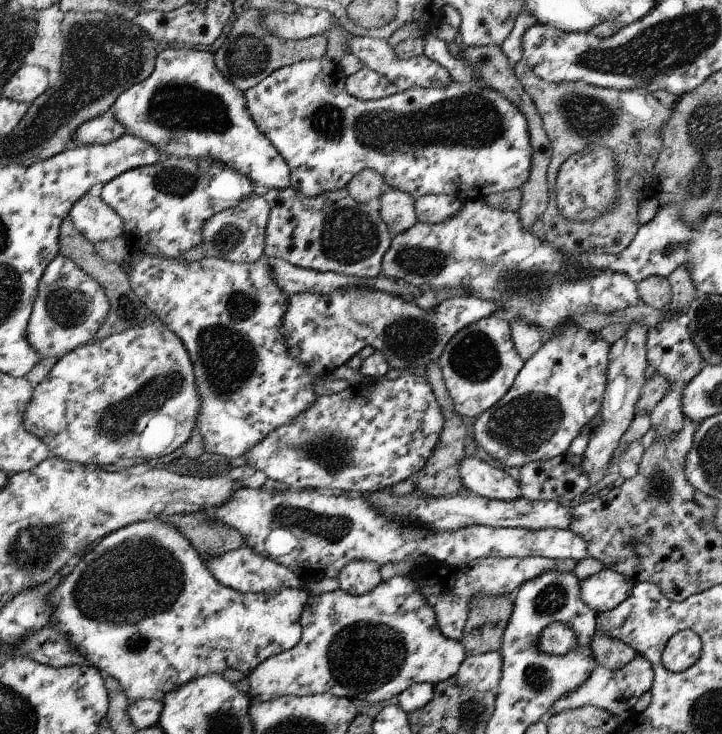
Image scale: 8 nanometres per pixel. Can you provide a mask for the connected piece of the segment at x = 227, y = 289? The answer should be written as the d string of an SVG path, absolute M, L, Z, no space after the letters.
M142 251L128 254L129 267L126 274L129 276L132 290L136 296L146 304L152 314L158 316L160 320L170 330L178 330L178 338L182 338L182 342L186 342L186 346L190 346L190 354L194 354L193 366L198 366L198 386L202 386L201 409L202 418L197 418L197 432L202 434L204 438L206 452L214 454L223 454L228 459L238 456L245 456L250 449L256 444L260 444L270 432L287 422L293 421L303 410L306 410L318 398L315 394L315 378L312 372L308 372L308 368L299 363L288 350L286 346L284 332L280 332L284 328L284 316L287 312L290 296L287 295L277 285L274 278L273 268L268 264L266 256L258 259L253 263L233 263L223 258L203 257L201 260L187 261L183 257L168 258L162 255L146 254Z

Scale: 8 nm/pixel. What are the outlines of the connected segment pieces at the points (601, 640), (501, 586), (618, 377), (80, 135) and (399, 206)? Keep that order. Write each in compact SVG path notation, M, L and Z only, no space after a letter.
M602 632L592 637L590 646L598 667L618 670L635 657L635 650L630 645L618 639L611 639Z
M430 557L417 565L410 578L417 580L417 586L426 602L434 609L441 633L449 639L460 641L474 597L506 597L521 584L535 579L546 571L572 573L577 564L572 559L551 559L548 557L486 557L474 559L463 566L446 566L443 561Z
M632 323L624 336L611 344L609 350L609 365L607 383L603 394L603 401L599 413L601 424L596 428L594 436L589 440L582 456L582 468L588 473L591 486L602 480L607 474L609 460L617 449L621 436L629 429L634 420L637 400L641 395L642 387L647 380L647 332L649 327L640 323Z
M111 114L94 117L78 128L73 145L105 145L125 134L125 126Z
M390 188L379 199L381 217L392 238L418 223L415 198L410 194Z

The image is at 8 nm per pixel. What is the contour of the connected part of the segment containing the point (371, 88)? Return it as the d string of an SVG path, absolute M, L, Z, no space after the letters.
M364 67L345 80L348 94L363 101L375 101L400 92L399 88L382 74Z

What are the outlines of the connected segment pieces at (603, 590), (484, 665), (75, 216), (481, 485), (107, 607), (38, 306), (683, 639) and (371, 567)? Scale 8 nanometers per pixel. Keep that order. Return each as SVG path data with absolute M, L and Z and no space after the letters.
M606 567L588 578L578 580L581 599L595 613L615 609L631 595L635 587L627 576Z
M500 650L466 657L456 674L456 686L495 692L502 676L502 665Z
M89 193L76 202L68 217L75 229L94 244L122 237L125 232L121 215L99 196Z
M471 455L463 459L459 473L467 492L506 502L521 496L518 481L504 470L494 468L478 457Z
M162 518L135 522L101 538L82 557L73 562L68 574L64 576L64 580L54 590L56 592L49 598L49 602L55 607L56 622L60 622L60 626L56 630L65 635L67 641L82 656L86 657L91 667L97 668L116 680L131 702L141 699L162 701L166 693L185 685L193 678L212 673L220 675L226 668L235 668L247 675L268 657L293 649L300 642L299 620L307 600L307 595L298 589L280 589L272 593L241 593L224 586L214 578L193 543L177 529L173 522L163 521Z
M61 252L50 262L50 270L46 270L46 278L42 278L42 294L37 294L33 302L33 310L28 324L29 344L41 356L41 358L54 357L59 359L65 354L72 352L80 345L90 343L101 326L105 324L109 316L110 306L109 295L105 287L93 276L83 271L77 263Z
M690 629L678 631L666 643L661 661L673 673L679 673L690 668L700 656L701 638Z
M372 561L349 562L337 576L339 588L352 596L366 594L382 582L379 567Z

